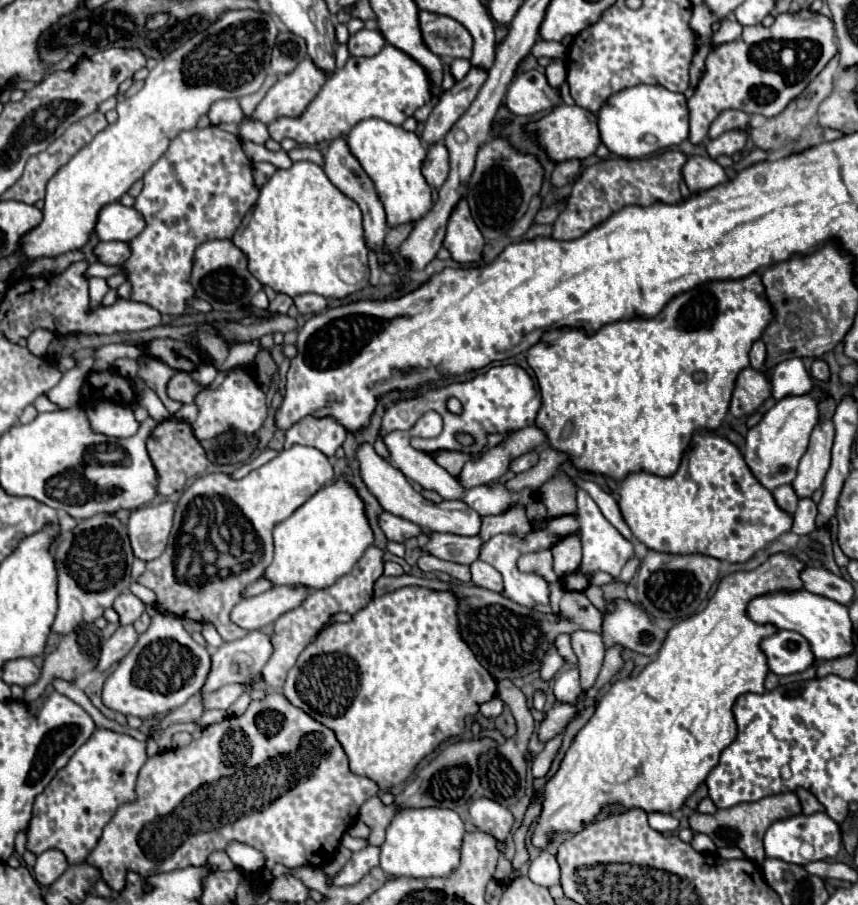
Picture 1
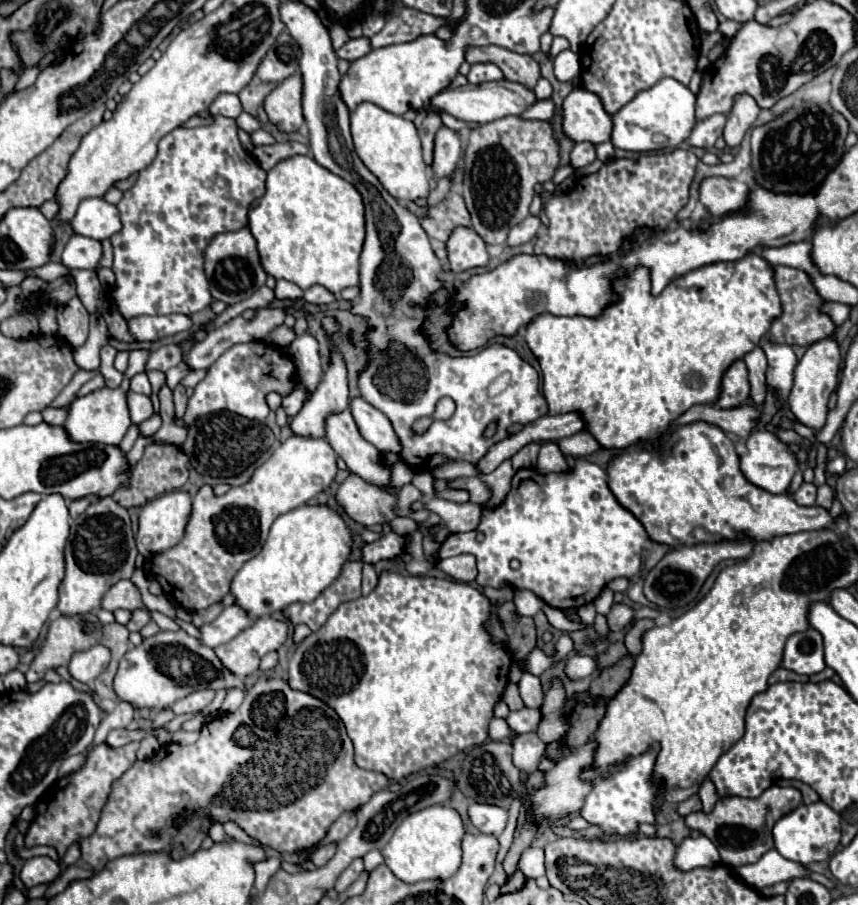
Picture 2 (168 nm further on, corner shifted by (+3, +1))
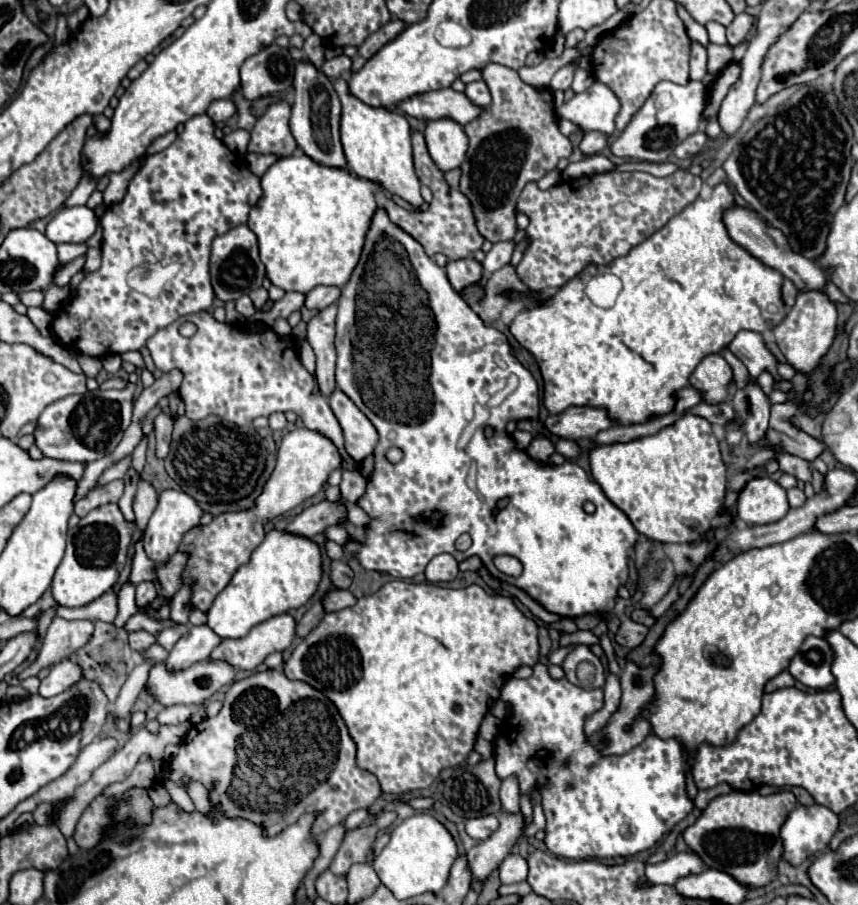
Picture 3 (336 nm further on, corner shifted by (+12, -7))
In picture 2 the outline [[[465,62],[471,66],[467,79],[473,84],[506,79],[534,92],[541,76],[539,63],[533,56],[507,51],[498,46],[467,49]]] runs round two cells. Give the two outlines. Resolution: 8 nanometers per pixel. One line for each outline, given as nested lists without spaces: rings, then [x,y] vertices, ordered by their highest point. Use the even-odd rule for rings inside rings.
[[[473,47],[466,50],[465,62],[492,63],[502,71],[503,79],[518,83],[534,92],[534,87],[541,76],[539,63],[531,55],[507,51],[503,47]]]
[[[476,63],[471,65],[467,79],[469,83],[473,84],[487,83],[500,81],[500,79],[503,79],[503,74],[502,71],[499,71],[499,67],[492,63]]]

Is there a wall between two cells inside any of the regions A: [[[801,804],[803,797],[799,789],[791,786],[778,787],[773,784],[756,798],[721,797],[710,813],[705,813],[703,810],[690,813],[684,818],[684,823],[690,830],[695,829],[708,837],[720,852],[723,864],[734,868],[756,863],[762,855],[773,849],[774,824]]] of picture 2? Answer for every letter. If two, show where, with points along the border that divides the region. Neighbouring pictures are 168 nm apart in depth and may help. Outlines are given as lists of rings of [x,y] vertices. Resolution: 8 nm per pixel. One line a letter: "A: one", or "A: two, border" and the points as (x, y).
A: one

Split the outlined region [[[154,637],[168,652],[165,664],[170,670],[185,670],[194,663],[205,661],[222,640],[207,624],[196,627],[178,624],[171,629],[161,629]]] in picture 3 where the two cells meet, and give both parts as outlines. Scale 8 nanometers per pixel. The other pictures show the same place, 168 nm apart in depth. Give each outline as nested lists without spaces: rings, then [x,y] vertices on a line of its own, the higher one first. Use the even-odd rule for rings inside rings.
[[[178,624],[176,627],[171,629],[161,629],[161,631],[158,631],[154,637],[156,637],[156,643],[158,645],[161,645],[167,650],[167,652],[170,652],[175,646],[175,642],[177,642],[177,640],[189,629],[189,624]]]
[[[209,625],[190,626],[190,629],[180,637],[175,646],[168,652],[167,664],[170,670],[185,670],[194,663],[205,661],[221,643],[222,637],[214,634],[213,629]]]

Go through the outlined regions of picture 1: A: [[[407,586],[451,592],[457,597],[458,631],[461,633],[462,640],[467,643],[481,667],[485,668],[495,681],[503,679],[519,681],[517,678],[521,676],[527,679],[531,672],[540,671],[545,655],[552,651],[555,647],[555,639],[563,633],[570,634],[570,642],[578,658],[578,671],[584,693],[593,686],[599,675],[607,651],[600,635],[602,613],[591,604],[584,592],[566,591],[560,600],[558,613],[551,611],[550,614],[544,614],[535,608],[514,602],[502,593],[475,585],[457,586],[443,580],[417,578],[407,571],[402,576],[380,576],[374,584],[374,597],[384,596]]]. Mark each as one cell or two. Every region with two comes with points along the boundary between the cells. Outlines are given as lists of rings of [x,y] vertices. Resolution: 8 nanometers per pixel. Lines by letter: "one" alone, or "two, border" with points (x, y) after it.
A: two, border (569, 633), (575, 629), (586, 629), (599, 633)

